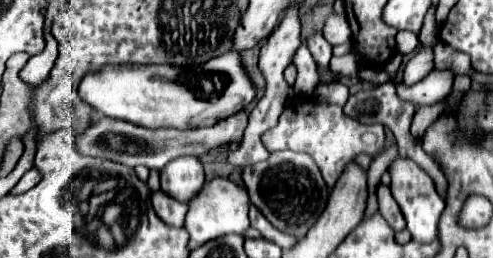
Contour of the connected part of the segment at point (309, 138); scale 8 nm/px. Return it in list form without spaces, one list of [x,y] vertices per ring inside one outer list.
[[[294,100],[292,106],[282,112],[278,124],[262,136],[262,142],[268,152],[292,150],[292,152],[310,154],[316,166],[320,168],[328,188],[332,188],[336,180],[340,178],[342,170],[346,168],[346,164],[352,162],[354,156],[358,154],[358,142],[362,142],[360,154],[364,152],[364,154],[376,156],[384,150],[384,126],[380,124],[362,126],[360,122],[348,118],[342,112],[342,106],[336,106],[336,104],[318,104],[314,100]]]

